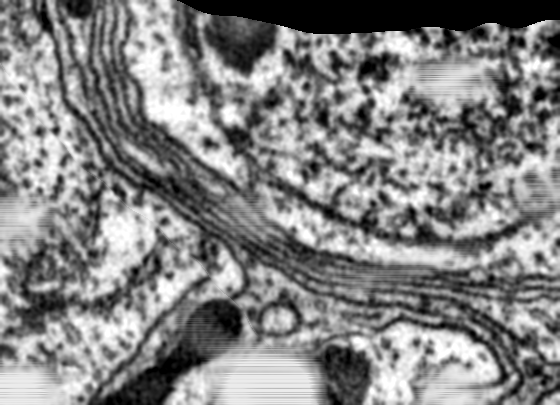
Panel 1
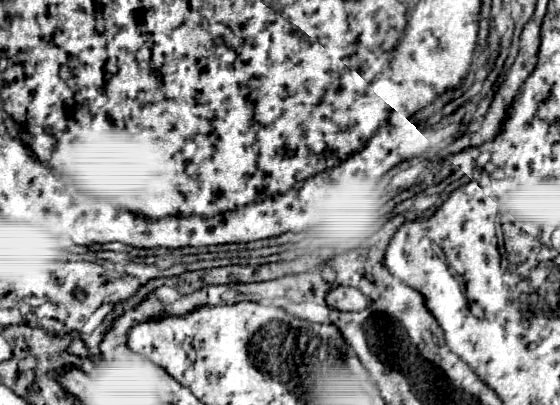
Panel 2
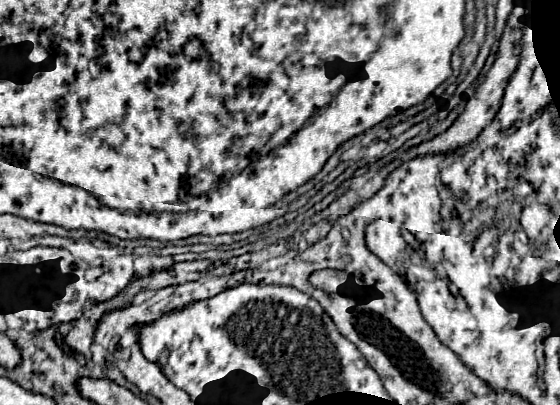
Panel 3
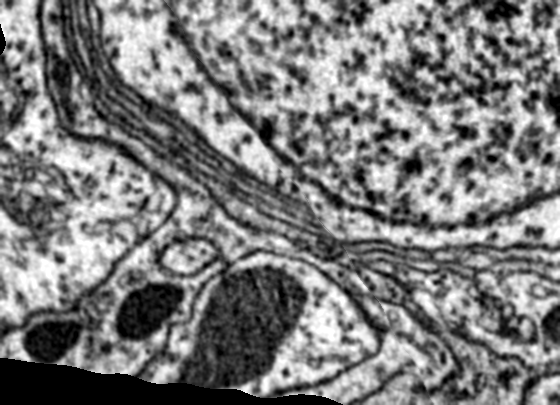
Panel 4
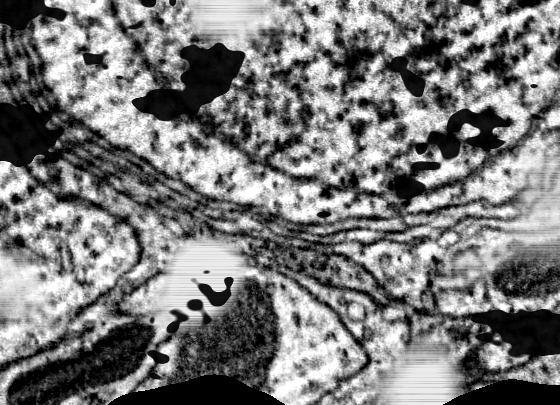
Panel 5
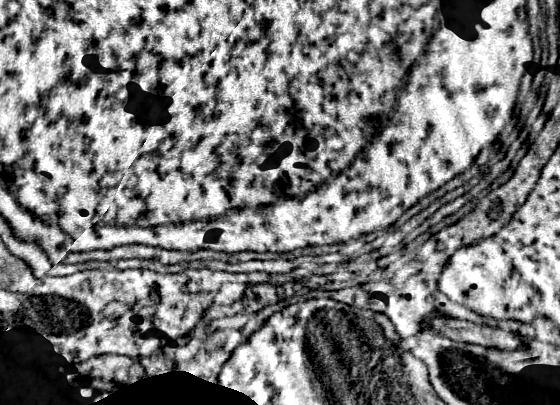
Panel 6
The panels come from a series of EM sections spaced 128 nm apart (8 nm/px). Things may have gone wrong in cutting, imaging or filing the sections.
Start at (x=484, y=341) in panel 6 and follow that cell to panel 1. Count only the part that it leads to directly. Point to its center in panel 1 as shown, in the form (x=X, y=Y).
(x=279, y=319)

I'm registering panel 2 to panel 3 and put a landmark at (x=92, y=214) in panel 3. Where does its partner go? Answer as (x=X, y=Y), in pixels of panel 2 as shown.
(x=115, y=229)

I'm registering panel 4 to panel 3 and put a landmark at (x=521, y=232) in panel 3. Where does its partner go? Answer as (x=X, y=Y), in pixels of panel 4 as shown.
(x=9, y=176)

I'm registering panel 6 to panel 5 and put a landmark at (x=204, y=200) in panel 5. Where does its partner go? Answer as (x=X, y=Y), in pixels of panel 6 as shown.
(x=358, y=237)

